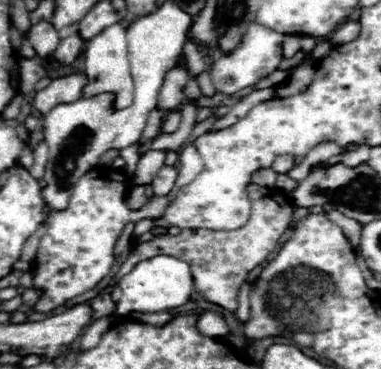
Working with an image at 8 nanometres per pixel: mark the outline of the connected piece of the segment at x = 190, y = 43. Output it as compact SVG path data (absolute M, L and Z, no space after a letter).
M188 31L188 41L184 45L184 59L186 59L186 65L188 65L188 71L192 77L196 77L198 73L206 71L206 63L202 59L202 55L198 53L198 47L194 43L194 39L190 37L190 31Z

